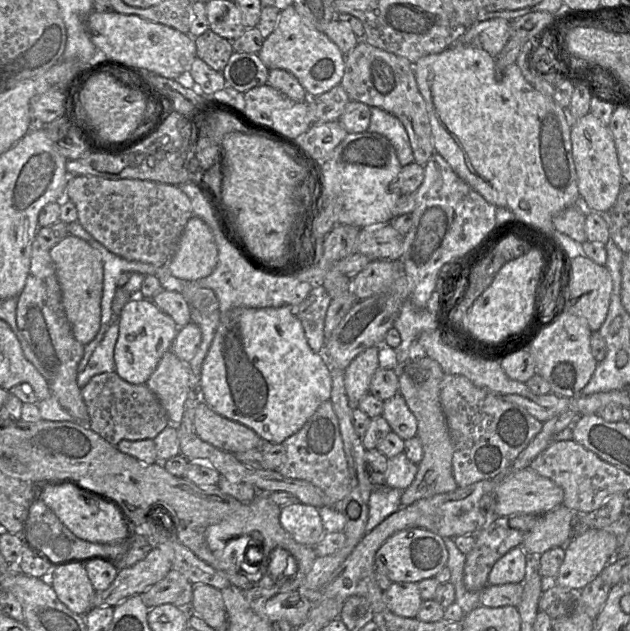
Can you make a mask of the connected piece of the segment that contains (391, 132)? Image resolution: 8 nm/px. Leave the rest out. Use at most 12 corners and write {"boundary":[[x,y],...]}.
{"boundary":[[370,107],[367,131],[390,141],[401,167],[414,162],[401,121]]}

